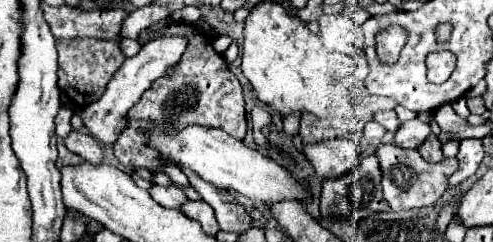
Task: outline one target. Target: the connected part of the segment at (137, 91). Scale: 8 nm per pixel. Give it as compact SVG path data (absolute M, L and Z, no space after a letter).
M175 36L175 38L159 38L159 40L153 40L149 44L145 44L137 56L133 58L127 58L121 68L113 74L105 94L85 106L83 110L79 110L79 116L83 118L83 124L87 126L89 134L99 140L103 146L113 146L121 134L121 130L125 128L123 124L123 116L131 110L131 106L135 106L141 98L141 94L157 80L161 78L171 66L175 66L179 62L179 58L183 56L185 52L185 46L187 46L187 40L183 40L181 36Z

